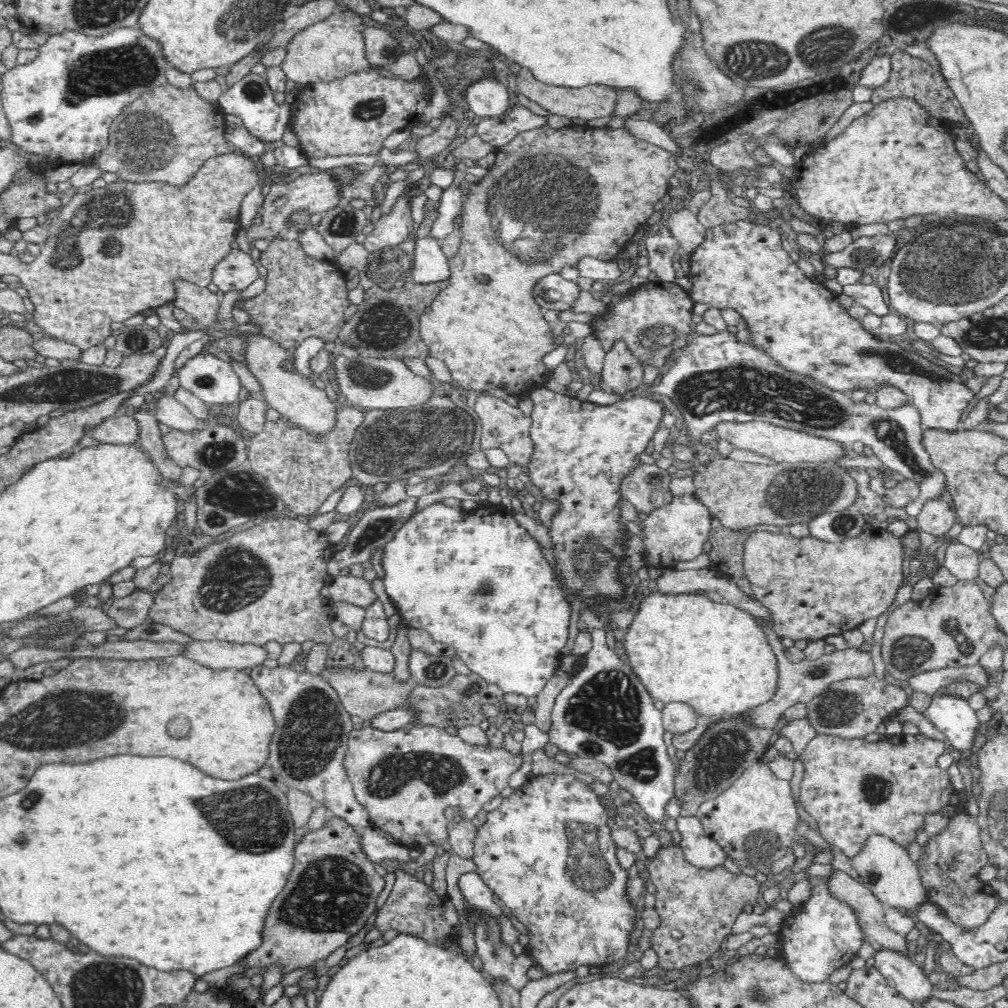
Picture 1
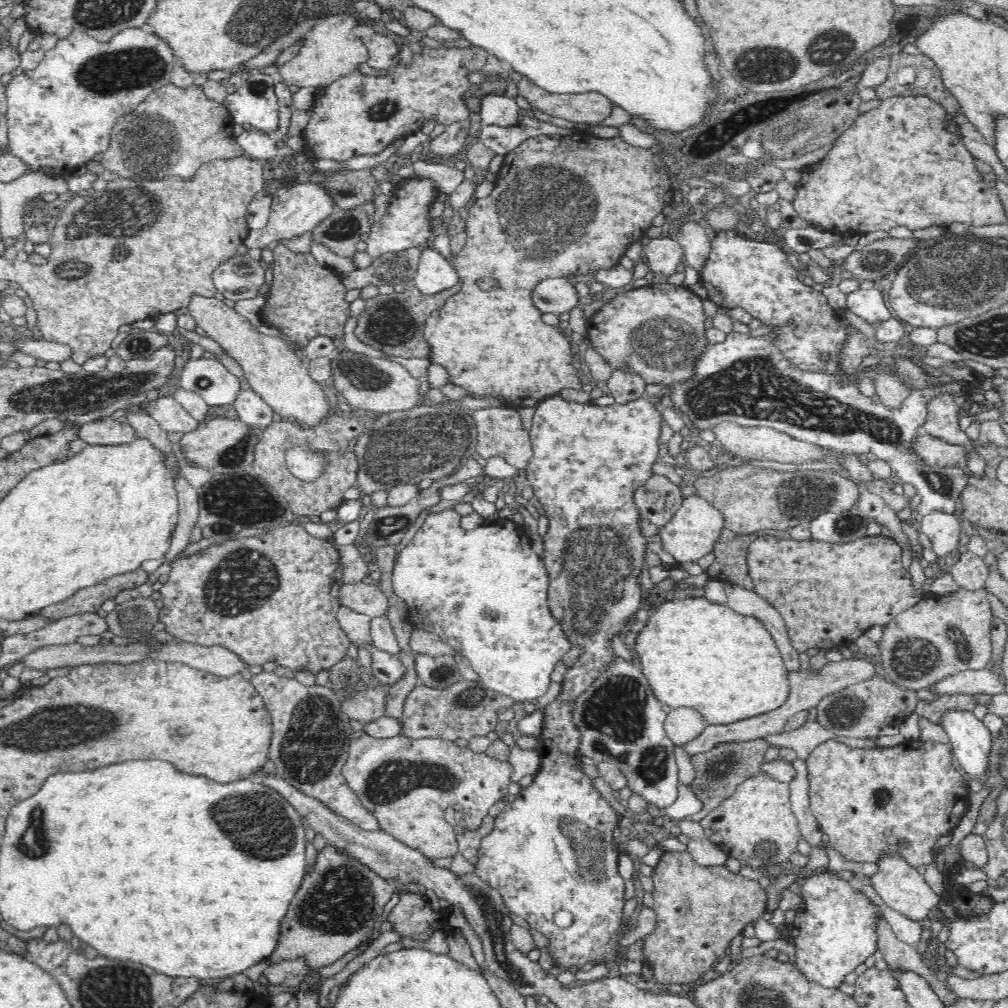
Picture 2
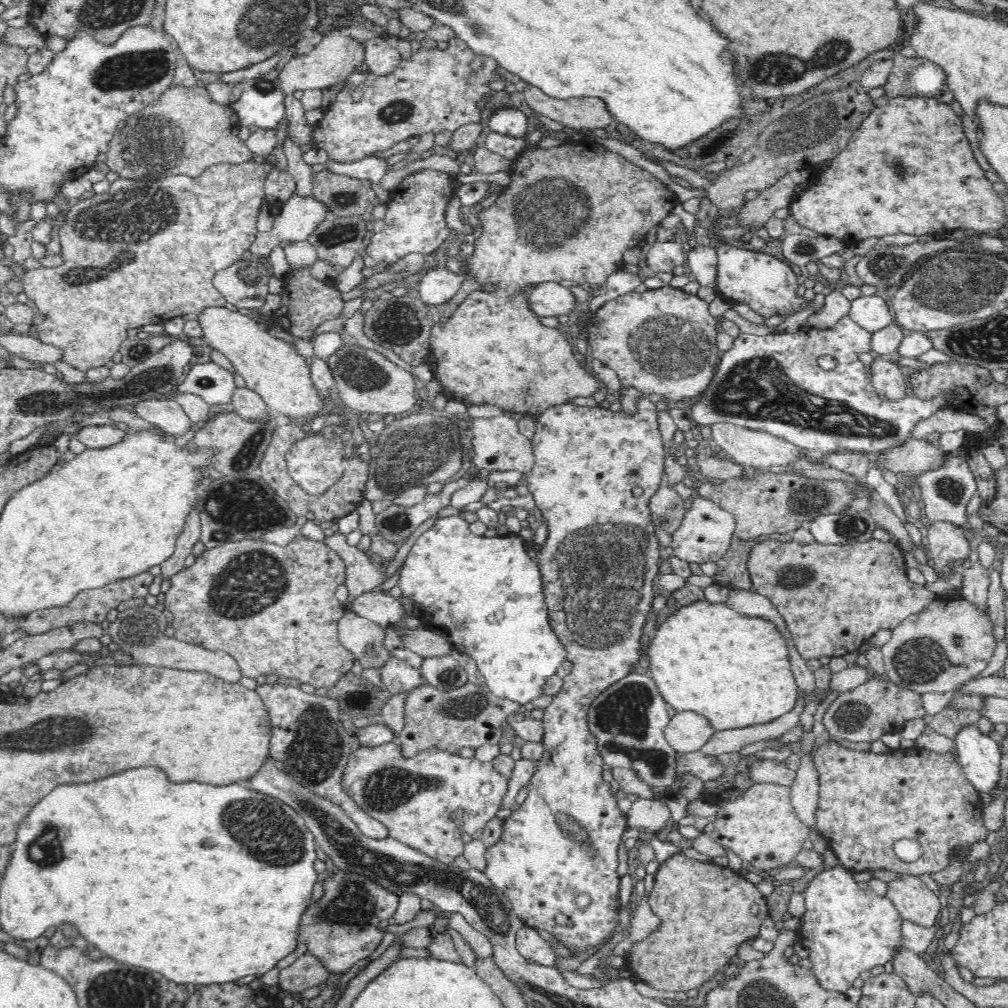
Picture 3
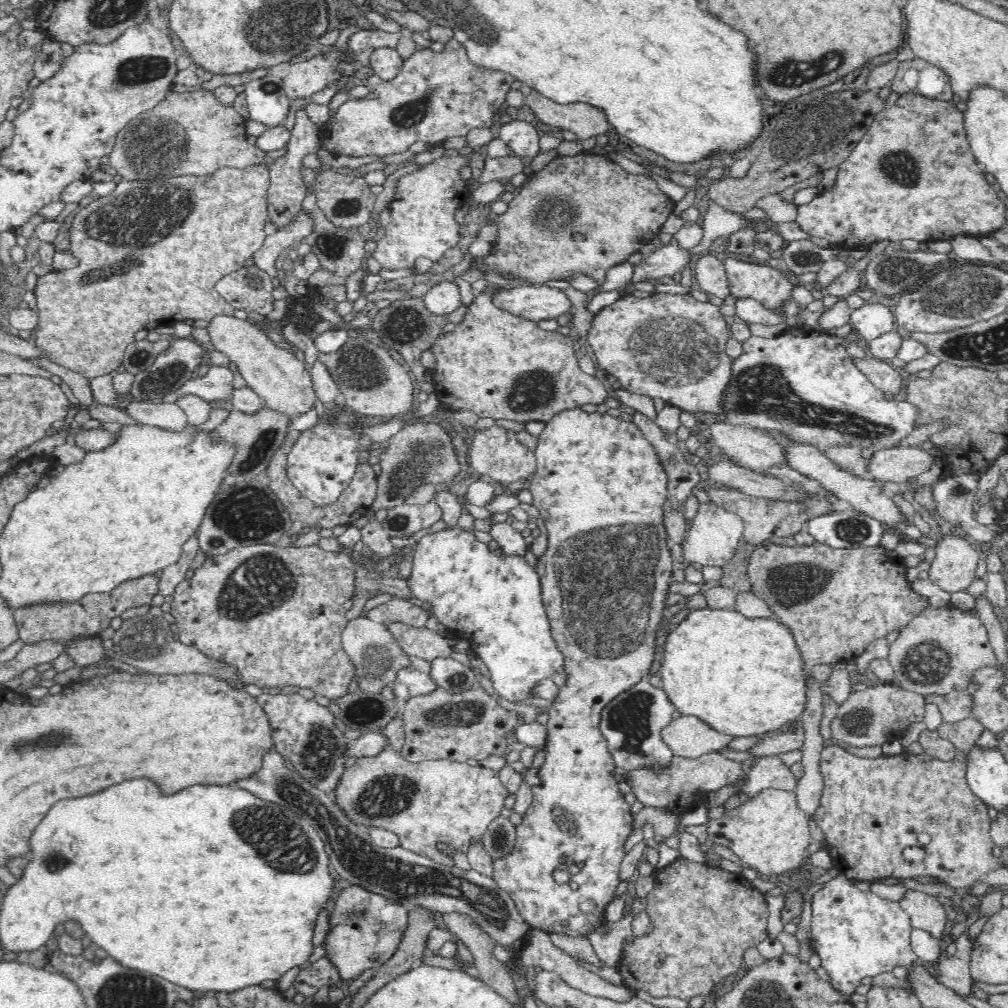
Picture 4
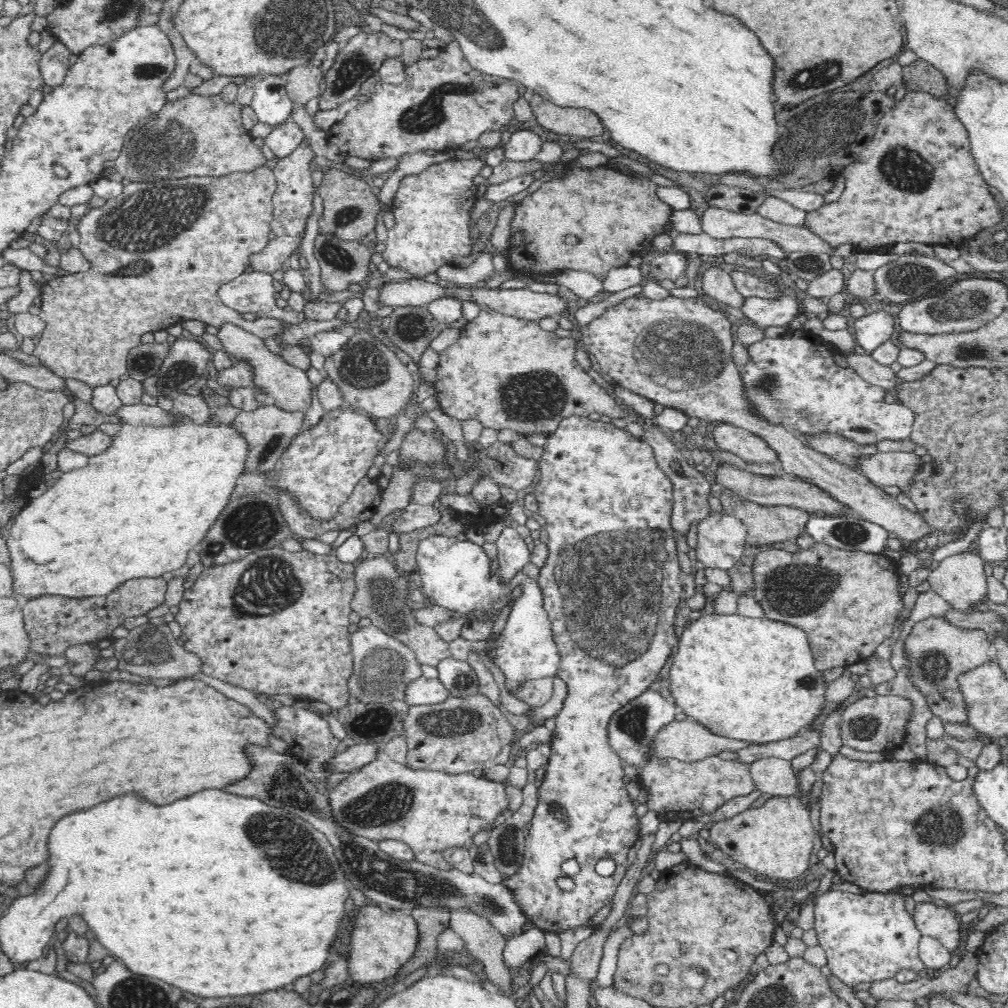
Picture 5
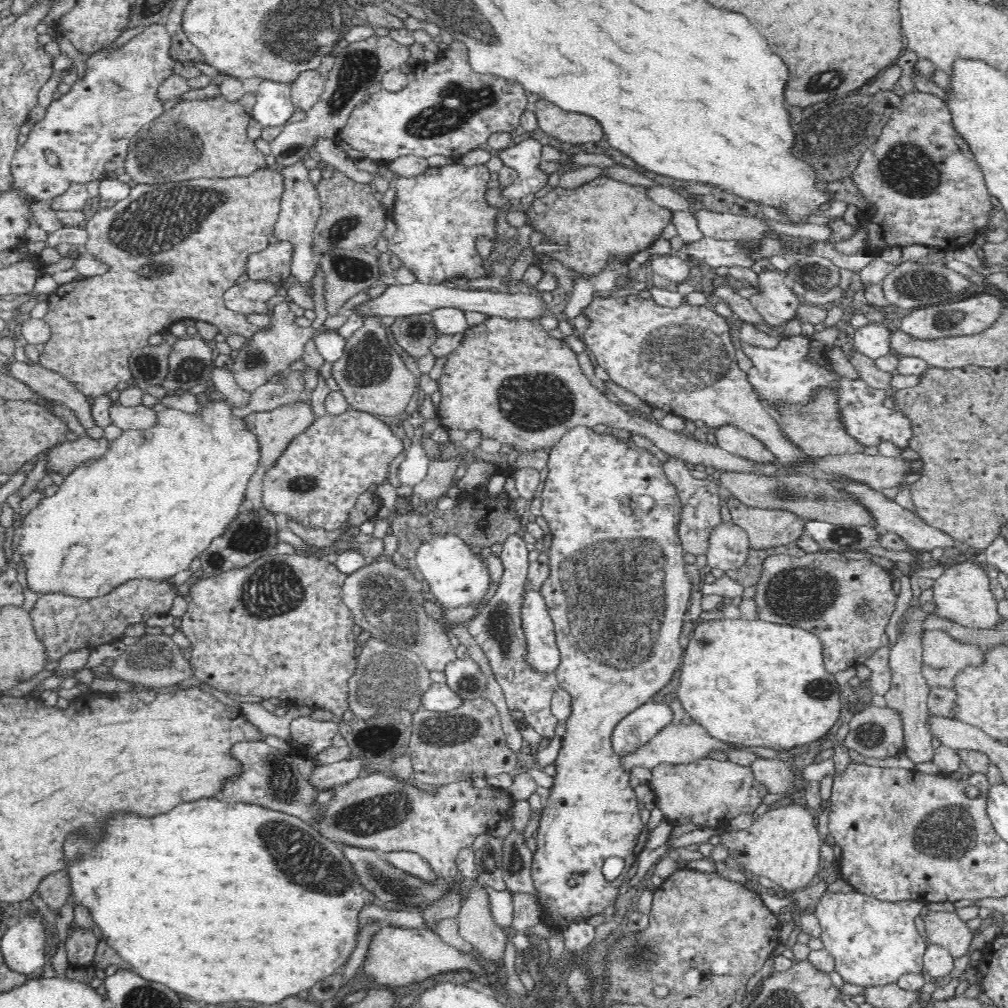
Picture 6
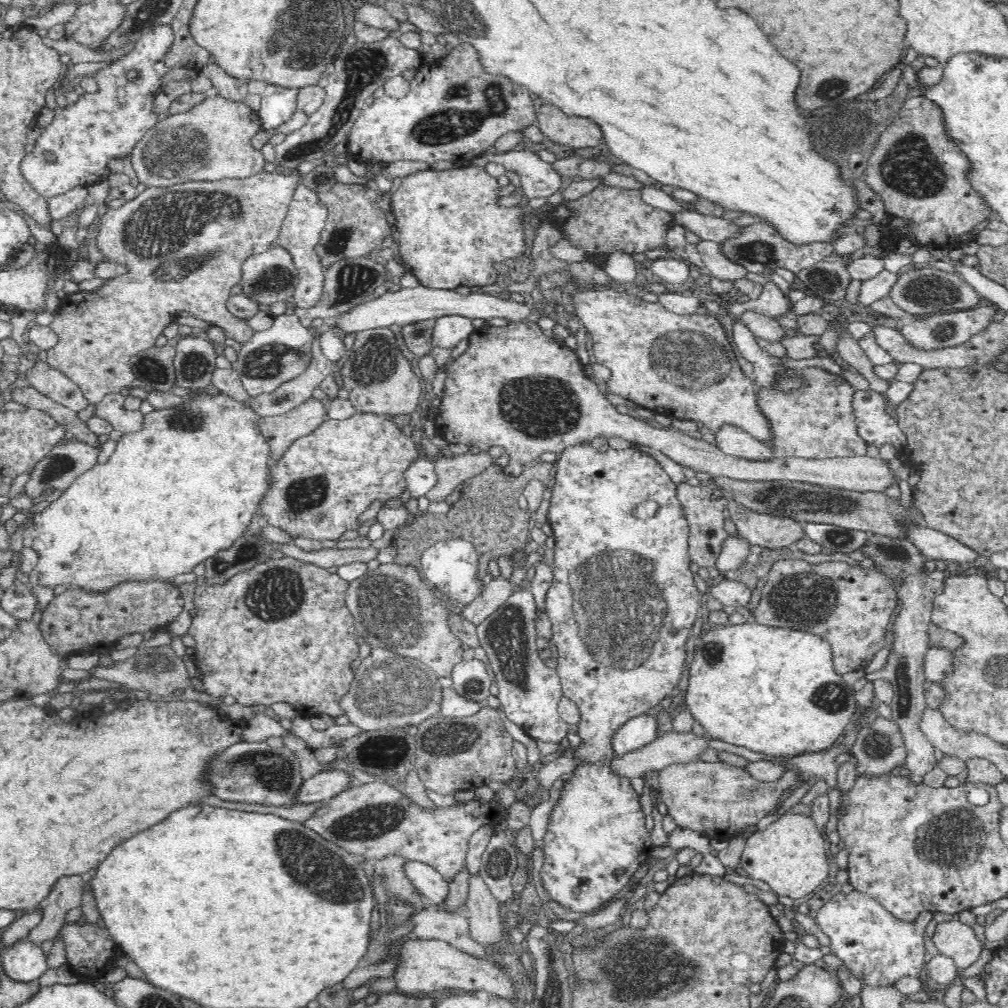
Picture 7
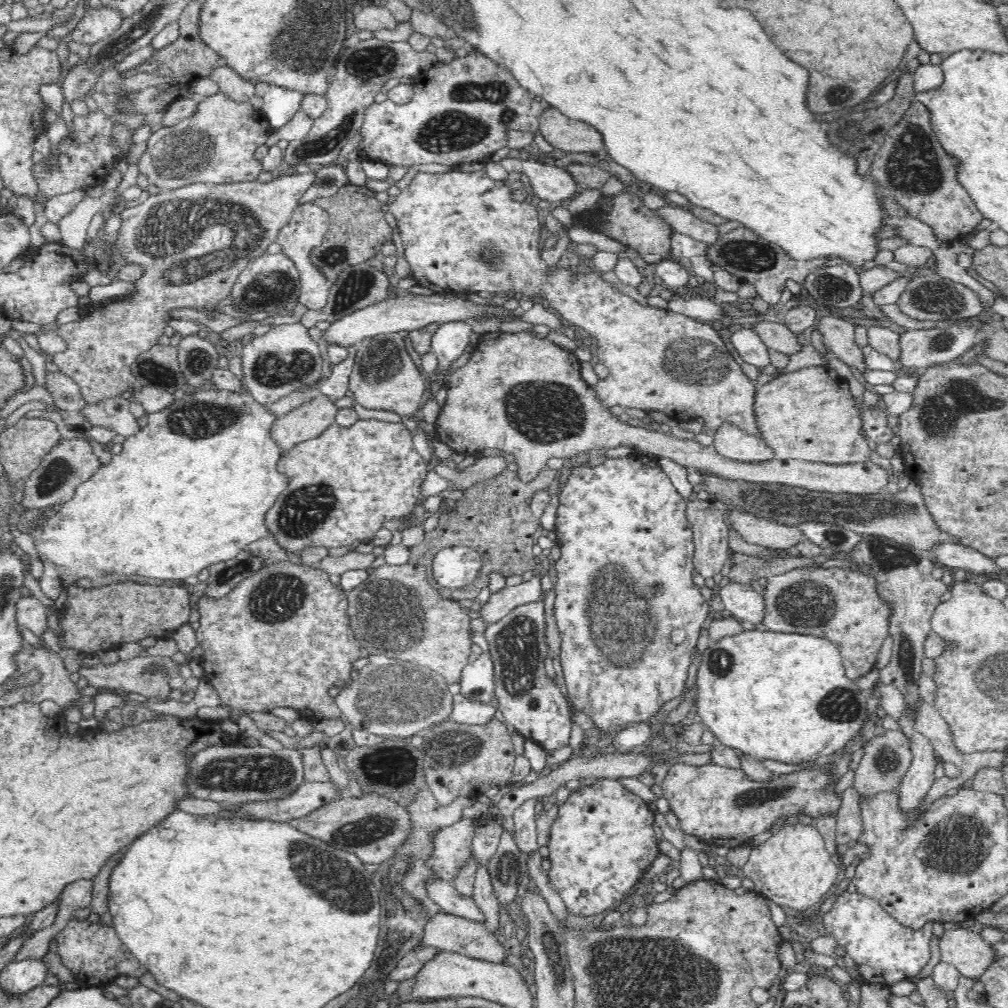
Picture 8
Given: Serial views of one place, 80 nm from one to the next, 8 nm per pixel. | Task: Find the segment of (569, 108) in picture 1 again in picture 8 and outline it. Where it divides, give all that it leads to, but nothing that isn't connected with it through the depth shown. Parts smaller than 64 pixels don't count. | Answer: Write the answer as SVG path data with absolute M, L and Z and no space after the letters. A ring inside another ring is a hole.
M556 107L539 114L538 130L554 149L564 152L599 153L605 148L602 134L594 125L571 119Z

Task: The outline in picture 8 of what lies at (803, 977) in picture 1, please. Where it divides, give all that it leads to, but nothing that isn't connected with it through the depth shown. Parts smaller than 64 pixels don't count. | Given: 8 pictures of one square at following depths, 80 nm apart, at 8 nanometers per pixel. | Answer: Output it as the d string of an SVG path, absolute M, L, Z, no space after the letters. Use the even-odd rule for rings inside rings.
M856 892L840 894L832 902L830 910L822 914L825 932L854 962L860 978L865 983L888 988L905 979L912 980L928 964L931 959L929 946L933 935L932 925L932 921L926 921L922 928L914 930L900 924L872 897Z

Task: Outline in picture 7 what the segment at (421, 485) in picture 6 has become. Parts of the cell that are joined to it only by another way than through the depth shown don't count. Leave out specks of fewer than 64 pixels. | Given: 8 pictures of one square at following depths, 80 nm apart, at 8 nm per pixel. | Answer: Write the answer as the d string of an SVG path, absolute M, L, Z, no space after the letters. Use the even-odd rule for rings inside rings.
M477 450L460 455L434 455L432 458L436 484L426 492L426 498L436 502L446 499L456 487L495 461L491 455Z

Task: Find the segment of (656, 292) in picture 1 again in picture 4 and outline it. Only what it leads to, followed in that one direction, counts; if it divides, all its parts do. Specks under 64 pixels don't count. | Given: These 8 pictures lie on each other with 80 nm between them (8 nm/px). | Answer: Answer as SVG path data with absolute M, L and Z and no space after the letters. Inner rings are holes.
M657 292L646 298L627 295L594 315L586 344L594 350L594 358L600 368L619 378L623 392L659 398L665 404L676 406L682 411L711 416L722 412L720 398L725 384L730 380L730 364L735 362L726 353L731 338L730 324L719 306L700 302L690 293Z

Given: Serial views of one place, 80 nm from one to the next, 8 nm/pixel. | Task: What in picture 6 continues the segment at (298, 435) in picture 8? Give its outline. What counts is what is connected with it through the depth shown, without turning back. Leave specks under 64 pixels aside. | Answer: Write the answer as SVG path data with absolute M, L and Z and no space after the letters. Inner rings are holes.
M299 401L295 404L286 404L278 406L274 410L268 412L254 412L254 414L246 414L240 418L248 432L251 432L256 439L258 445L257 464L260 466L274 466L276 460L282 456L282 452L292 442L292 439L298 433L305 433L306 428L312 424L316 416L311 411L311 406L306 401Z

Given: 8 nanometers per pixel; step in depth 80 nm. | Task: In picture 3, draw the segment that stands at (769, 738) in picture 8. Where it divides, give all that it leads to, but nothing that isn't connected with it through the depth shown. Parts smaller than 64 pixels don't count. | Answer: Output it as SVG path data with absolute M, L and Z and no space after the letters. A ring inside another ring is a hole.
M706 599L698 600L698 602L690 602L686 606L672 603L668 610L664 611L664 616L660 618L660 622L656 624L654 636L644 646L644 654L648 658L648 662L646 663L649 670L648 674L655 682L657 691L664 699L664 702L671 708L674 708L674 710L694 711L706 717L714 729L740 728L769 721L776 718L779 714L784 714L787 710L790 710L794 706L797 697L798 686L790 670L787 648L785 647L785 642L782 641L782 637L776 633L776 629L770 625L770 622L760 618L740 615L733 608L730 608L728 604L712 603Z

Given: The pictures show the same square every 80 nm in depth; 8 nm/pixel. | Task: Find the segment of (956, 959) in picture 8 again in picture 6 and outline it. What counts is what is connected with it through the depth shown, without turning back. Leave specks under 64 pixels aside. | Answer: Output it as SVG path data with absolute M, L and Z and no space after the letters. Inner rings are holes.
M931 905L922 916L924 934L937 946L944 946L953 959L970 954L973 934L967 923L956 915L948 906Z

